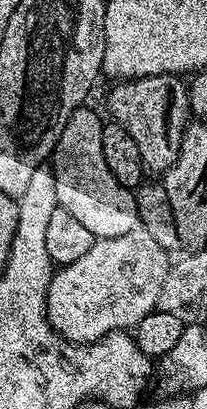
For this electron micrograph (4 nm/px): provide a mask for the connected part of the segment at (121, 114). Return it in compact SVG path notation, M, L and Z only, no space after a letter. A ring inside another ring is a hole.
M158 74L157 76L145 76L144 78L129 78L114 83L111 95L107 98L107 106L111 109L110 117L118 122L129 136L137 143L137 152L141 152L141 160L148 171L159 170L165 172L174 164L181 149L183 131L189 125L191 114L188 83L177 74Z

